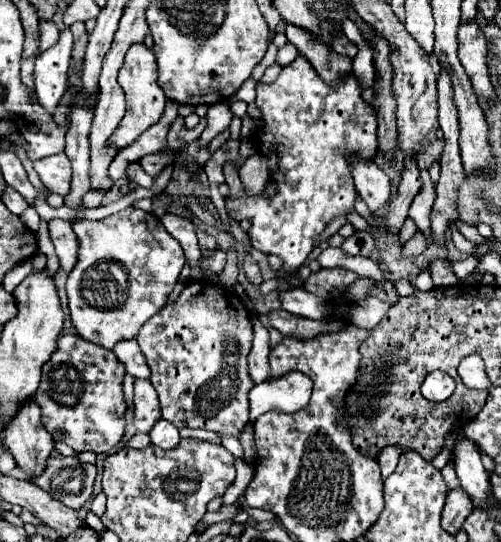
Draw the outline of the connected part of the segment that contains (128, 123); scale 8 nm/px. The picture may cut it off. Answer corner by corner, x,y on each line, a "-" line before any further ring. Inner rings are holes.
143,44
131,46
127,50
125,64
119,72
119,84
125,90
125,96
127,96
127,112
125,112
119,128
109,138
109,144
107,144
107,146
113,146
115,150
123,150
125,146
133,144
145,130
149,130
153,124
157,124
159,118
163,116
163,108
165,108
165,102
167,102
167,96
163,94
163,90
157,84
155,54

